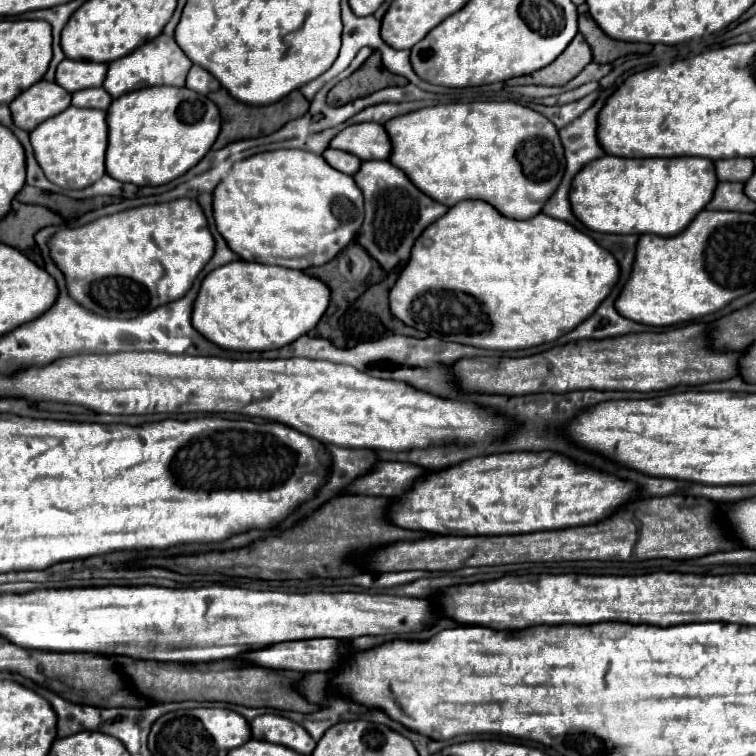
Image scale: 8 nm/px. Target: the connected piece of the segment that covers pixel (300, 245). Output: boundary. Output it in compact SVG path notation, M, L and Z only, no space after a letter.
M277 149L237 161L213 191L213 217L229 249L243 261L309 269L325 265L345 249L363 223L363 193L353 177L333 169L321 155L303 149Z

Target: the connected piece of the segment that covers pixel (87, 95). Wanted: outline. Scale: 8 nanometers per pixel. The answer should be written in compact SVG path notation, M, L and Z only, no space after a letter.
M103 87L95 89L81 89L73 93L73 105L75 107L93 107L93 109L107 109L111 105L111 95Z

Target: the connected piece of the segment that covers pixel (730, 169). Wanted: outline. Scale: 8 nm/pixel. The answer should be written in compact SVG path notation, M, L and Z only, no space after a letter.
M719 159L715 161L719 181L741 181L745 183L755 171L753 159Z

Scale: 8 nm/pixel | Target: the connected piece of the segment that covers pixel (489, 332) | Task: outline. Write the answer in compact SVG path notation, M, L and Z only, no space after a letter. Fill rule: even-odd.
M459 201L415 241L407 265L389 291L389 307L393 317L405 325L443 341L515 351L551 343L569 333L593 315L617 279L619 265L615 257L569 223L543 213L515 221L499 215L485 201Z

